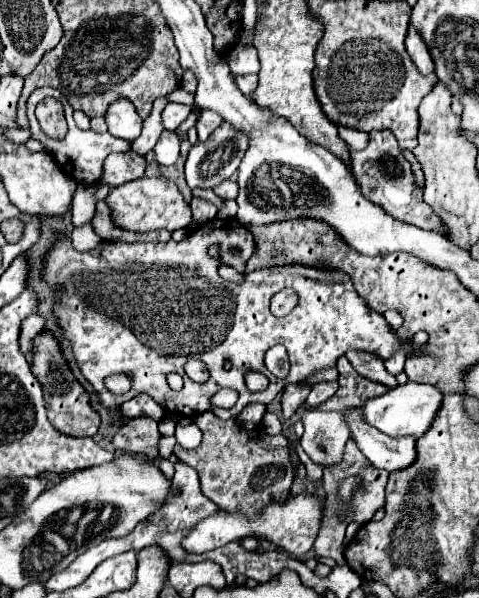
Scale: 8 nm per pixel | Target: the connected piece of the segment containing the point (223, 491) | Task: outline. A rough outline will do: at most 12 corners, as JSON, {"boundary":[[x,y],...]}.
{"boundary":[[211,411],[203,441],[173,447],[225,511],[285,501],[291,451],[282,434],[247,431]]}

